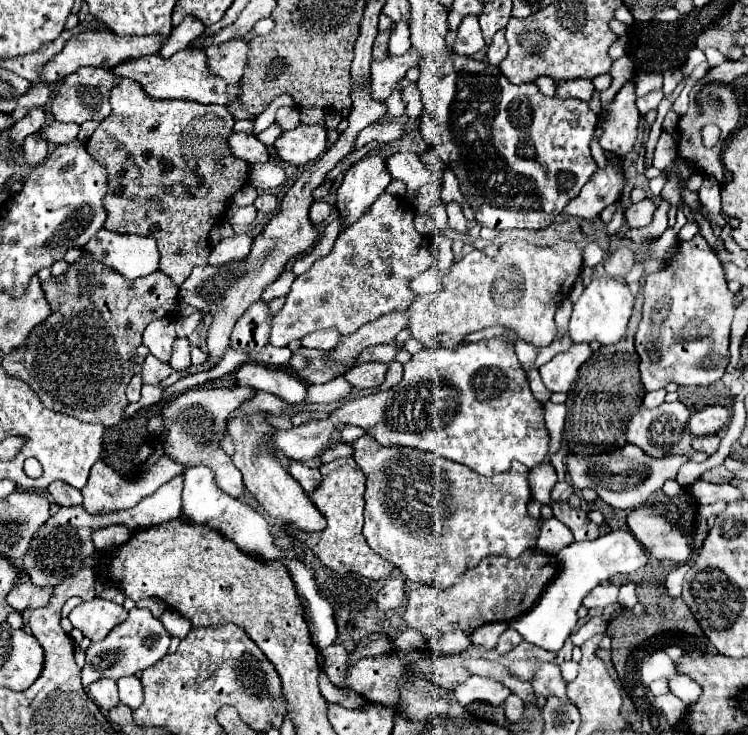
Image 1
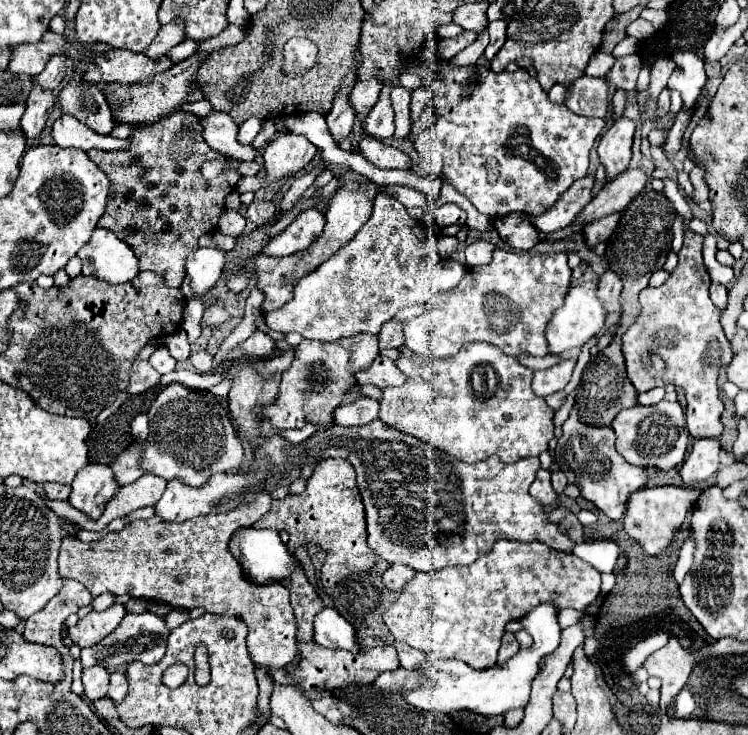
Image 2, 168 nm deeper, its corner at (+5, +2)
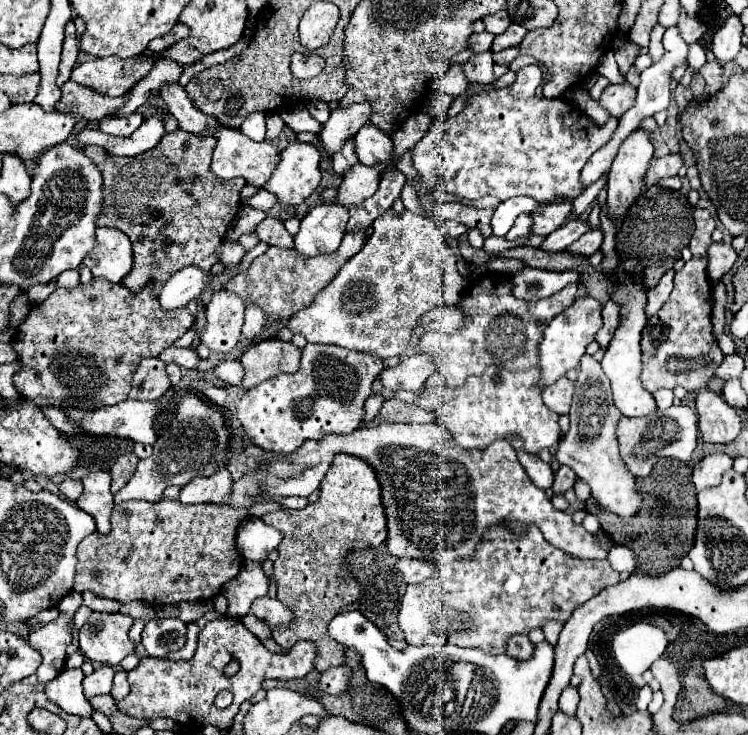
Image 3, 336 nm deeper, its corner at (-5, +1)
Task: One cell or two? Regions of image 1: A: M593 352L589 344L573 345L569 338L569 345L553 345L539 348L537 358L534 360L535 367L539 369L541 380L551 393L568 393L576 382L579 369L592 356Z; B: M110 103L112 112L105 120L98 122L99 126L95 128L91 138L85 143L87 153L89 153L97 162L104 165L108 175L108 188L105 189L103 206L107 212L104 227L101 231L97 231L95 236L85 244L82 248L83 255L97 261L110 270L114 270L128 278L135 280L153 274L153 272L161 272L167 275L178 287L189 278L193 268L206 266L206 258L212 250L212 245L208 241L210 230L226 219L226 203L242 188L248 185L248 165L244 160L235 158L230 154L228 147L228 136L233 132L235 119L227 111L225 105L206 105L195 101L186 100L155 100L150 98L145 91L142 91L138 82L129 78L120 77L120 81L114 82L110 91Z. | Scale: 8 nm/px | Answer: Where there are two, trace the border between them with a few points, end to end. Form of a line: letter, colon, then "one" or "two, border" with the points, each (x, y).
A: two, border (572, 344), (566, 351), (556, 353), (537, 368)
B: two, border (103, 227), (119, 233), (151, 237), (156, 243), (158, 270)

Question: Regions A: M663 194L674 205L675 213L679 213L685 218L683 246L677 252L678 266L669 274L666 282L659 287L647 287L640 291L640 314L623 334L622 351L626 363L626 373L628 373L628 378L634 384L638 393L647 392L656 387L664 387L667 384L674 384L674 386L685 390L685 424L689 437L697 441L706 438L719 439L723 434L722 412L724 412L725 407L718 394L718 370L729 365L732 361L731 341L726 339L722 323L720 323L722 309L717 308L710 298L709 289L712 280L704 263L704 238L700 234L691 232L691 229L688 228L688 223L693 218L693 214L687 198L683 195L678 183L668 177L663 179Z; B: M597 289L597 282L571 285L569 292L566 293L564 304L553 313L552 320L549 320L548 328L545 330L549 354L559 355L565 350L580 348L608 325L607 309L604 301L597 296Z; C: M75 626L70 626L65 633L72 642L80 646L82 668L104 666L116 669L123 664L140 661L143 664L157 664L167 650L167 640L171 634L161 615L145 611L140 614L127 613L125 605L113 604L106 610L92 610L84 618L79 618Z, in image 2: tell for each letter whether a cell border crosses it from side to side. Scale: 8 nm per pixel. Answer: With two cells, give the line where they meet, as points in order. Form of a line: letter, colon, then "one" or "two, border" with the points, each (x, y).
A: one
B: one
C: two, border (127, 613), (117, 626), (98, 643), (81, 649)

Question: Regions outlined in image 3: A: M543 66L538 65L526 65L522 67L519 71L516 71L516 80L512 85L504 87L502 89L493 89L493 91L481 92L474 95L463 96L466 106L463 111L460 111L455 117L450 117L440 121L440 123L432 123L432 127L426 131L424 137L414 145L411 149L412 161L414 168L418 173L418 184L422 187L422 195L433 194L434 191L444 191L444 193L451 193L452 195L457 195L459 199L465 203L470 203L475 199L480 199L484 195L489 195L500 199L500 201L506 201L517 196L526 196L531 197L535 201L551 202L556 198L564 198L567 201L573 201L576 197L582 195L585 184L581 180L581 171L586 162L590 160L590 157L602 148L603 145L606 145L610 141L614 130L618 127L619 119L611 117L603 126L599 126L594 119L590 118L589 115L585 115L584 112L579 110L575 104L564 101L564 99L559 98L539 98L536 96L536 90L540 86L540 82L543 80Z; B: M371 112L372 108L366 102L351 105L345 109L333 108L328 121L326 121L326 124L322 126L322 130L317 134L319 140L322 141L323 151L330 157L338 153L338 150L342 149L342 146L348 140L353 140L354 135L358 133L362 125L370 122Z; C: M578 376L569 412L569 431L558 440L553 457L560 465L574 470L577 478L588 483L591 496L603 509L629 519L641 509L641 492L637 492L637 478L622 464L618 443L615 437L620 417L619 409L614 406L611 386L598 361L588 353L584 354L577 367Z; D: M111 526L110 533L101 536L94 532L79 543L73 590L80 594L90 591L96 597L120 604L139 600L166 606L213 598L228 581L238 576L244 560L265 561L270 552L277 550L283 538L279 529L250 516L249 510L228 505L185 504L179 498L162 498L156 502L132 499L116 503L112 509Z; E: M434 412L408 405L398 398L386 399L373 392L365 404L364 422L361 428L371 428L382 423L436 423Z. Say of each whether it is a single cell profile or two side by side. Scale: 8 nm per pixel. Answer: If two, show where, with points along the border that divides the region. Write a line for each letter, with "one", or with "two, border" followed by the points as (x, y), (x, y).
A: one
B: one
C: one
D: two, border (249, 516), (237, 527), (235, 534), (236, 548), (244, 559)
E: two, border (385, 400), (377, 414), (364, 422)

